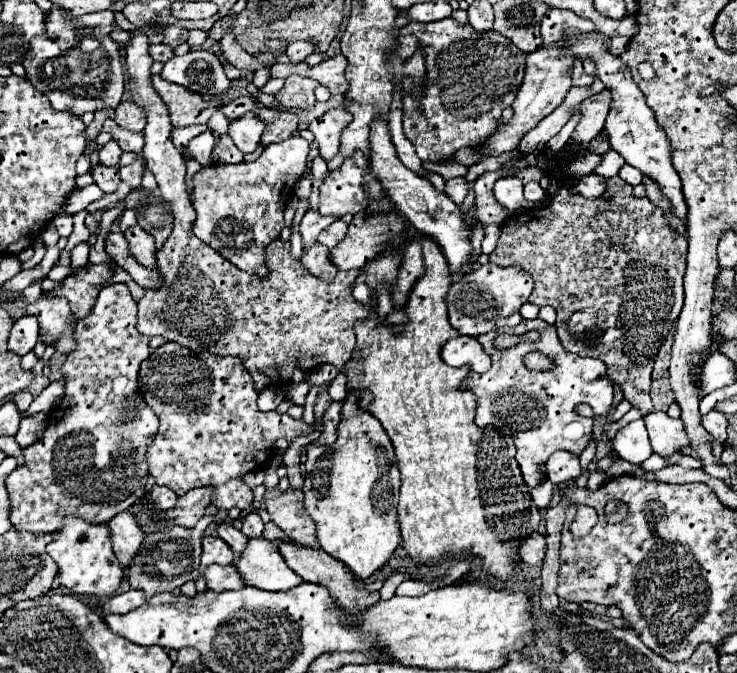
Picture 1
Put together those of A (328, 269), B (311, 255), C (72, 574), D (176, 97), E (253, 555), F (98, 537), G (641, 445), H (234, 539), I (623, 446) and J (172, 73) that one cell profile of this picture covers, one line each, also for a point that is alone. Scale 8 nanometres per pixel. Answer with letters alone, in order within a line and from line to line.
A B
C F
D
E
G I
H
J

